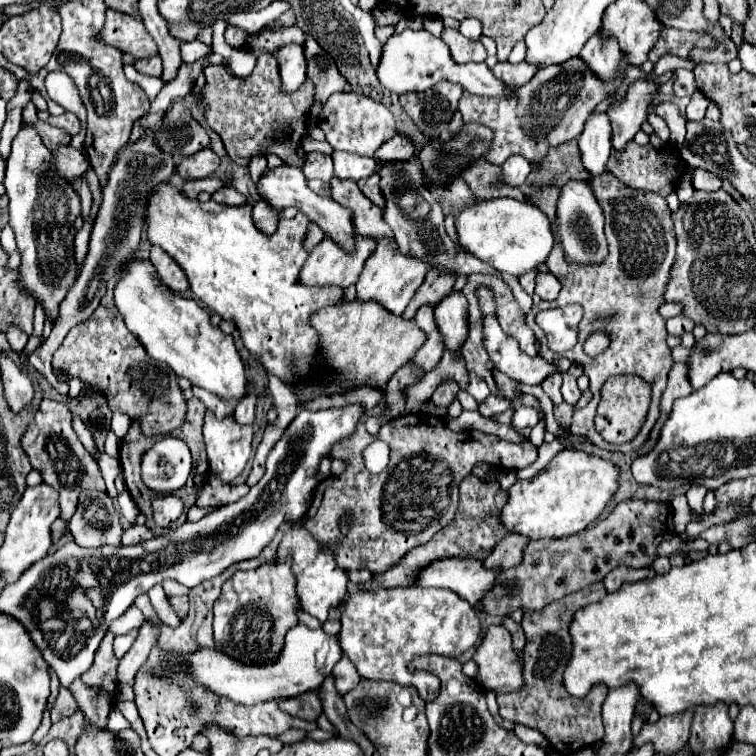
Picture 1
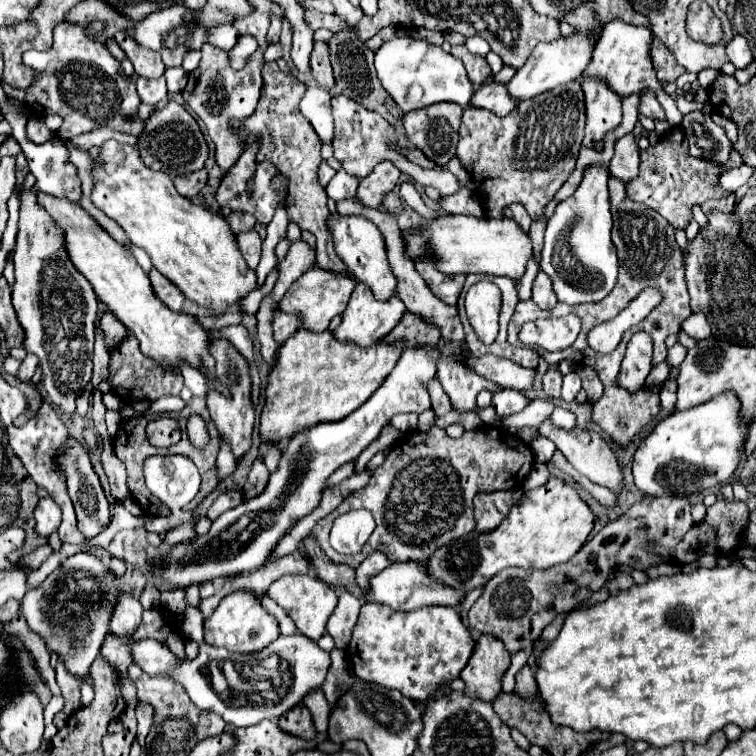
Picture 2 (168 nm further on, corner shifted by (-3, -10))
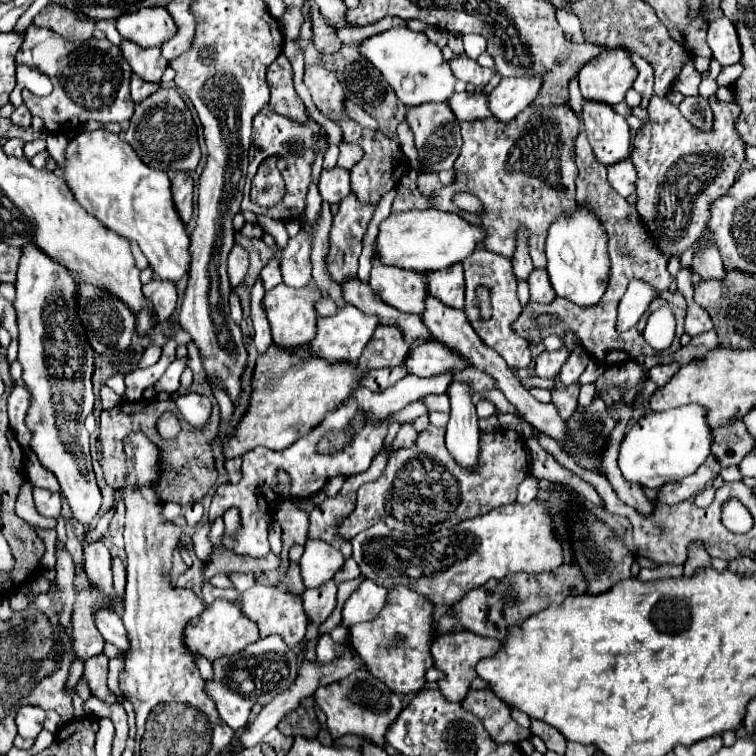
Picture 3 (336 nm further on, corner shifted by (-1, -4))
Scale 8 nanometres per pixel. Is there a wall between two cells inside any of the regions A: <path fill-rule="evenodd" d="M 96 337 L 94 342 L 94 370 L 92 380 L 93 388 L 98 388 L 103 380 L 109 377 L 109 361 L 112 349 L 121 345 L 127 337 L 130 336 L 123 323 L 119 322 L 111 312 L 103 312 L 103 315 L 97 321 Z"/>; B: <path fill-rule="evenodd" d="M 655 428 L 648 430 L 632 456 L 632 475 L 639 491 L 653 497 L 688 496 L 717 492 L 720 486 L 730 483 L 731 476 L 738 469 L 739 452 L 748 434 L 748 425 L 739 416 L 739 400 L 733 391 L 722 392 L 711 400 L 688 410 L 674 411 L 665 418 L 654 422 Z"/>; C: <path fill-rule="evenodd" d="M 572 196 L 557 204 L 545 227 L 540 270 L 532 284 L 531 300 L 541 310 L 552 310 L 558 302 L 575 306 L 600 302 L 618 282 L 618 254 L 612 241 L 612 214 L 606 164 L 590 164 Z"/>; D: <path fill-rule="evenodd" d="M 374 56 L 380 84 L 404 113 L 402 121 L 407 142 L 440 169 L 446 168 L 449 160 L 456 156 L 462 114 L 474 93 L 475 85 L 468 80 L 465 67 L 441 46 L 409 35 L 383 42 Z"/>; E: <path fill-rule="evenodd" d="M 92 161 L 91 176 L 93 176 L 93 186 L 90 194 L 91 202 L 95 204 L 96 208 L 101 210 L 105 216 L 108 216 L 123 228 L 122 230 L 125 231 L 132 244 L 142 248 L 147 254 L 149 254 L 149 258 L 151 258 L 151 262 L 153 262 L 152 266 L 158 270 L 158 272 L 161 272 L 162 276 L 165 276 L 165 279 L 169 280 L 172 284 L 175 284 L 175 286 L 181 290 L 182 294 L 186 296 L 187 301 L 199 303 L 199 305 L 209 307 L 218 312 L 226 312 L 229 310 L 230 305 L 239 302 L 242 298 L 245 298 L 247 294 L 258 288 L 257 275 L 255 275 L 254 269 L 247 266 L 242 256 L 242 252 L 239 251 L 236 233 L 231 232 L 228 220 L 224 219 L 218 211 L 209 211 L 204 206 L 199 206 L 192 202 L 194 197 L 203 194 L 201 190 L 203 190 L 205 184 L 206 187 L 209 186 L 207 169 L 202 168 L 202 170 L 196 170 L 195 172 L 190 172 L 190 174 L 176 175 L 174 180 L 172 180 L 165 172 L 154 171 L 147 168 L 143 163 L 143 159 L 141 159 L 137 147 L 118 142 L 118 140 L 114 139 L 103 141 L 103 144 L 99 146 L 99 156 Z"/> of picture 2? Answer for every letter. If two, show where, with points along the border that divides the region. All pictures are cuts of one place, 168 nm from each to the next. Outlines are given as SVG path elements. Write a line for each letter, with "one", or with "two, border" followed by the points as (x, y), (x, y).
A: two, border (98, 329), (103, 336), (104, 347), (110, 352)
B: one
C: two, border (540, 270), (550, 280), (551, 291), (558, 301)
D: two, border (463, 107), (452, 101), (442, 101), (404, 113)
E: two, border (174, 180), (174, 187), (182, 195), (191, 199)

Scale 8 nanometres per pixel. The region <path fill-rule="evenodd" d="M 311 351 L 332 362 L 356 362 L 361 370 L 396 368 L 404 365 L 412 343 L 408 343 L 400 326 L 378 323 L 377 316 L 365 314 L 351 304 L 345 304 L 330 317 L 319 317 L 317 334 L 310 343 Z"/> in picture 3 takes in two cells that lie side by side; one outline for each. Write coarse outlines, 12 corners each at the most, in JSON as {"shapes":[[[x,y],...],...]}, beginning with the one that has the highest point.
{"shapes":[[[351,304],[318,318],[311,351],[358,362],[377,316]],[[379,323],[356,363],[364,372],[404,365],[412,343]]]}

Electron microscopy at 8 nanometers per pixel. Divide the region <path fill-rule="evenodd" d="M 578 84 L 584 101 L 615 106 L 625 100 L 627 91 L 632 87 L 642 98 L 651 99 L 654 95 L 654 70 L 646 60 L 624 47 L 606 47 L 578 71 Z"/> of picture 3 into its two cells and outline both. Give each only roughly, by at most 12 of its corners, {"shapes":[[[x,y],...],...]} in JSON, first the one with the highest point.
{"shapes":[[[606,47],[578,71],[584,101],[615,106],[638,70]],[[630,52],[638,70],[634,90],[642,98],[654,95],[654,70]]]}

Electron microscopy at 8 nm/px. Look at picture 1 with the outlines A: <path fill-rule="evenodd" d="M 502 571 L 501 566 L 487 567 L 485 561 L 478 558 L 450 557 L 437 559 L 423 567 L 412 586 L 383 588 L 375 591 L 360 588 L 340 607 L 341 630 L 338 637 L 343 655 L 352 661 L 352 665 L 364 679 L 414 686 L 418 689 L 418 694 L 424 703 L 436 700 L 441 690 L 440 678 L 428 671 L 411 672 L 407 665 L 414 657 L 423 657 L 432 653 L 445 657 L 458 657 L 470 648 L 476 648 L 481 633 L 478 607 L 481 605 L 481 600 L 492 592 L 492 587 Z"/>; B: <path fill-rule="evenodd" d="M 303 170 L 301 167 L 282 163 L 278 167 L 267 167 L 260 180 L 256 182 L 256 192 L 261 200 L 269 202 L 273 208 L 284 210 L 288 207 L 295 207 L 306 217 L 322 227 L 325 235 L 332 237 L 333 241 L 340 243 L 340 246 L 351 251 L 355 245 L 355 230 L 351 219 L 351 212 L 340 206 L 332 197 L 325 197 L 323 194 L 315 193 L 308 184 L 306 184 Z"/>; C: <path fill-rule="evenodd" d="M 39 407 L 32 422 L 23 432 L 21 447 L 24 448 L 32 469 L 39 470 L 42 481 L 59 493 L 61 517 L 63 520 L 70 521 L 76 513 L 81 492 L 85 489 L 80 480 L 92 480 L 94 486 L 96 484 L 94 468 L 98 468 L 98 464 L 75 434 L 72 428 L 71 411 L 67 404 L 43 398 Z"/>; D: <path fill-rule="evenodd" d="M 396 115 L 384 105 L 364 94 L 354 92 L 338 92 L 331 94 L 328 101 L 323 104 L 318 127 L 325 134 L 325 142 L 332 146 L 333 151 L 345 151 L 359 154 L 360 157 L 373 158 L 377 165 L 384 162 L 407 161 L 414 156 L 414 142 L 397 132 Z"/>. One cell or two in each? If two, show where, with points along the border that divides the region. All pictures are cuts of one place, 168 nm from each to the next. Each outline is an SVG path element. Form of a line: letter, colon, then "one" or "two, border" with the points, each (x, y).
A: two, border (415, 584), (423, 588), (450, 589), (477, 608)
B: one
C: one
D: two, border (396, 131), (373, 154), (374, 156)

